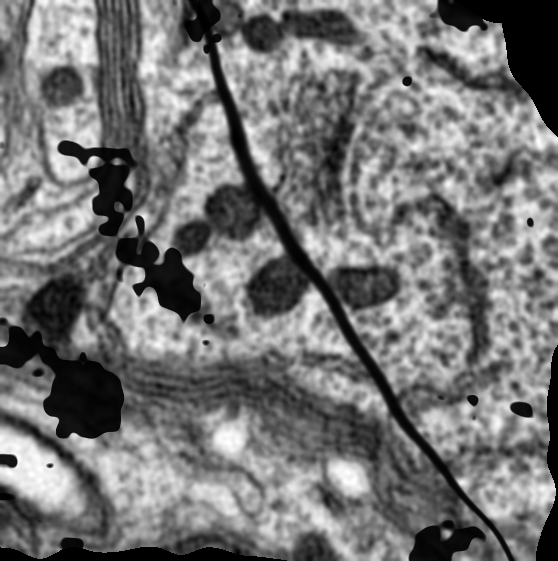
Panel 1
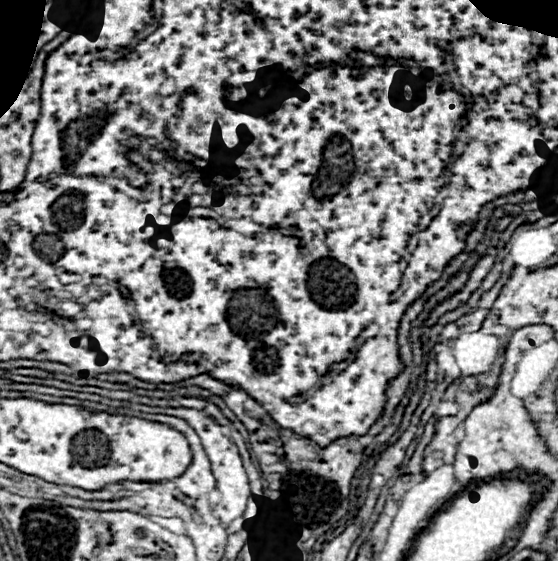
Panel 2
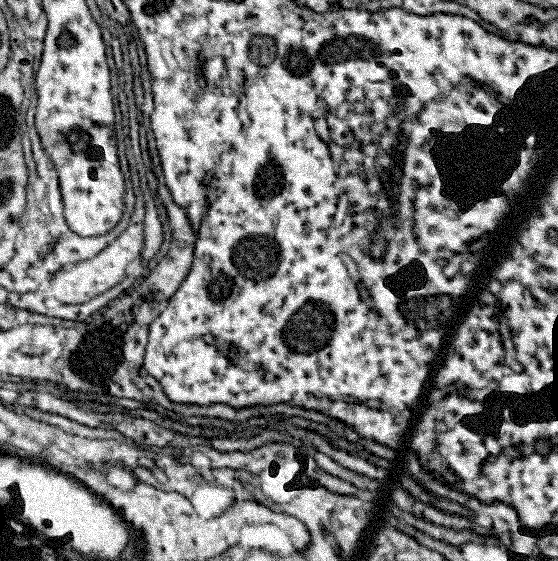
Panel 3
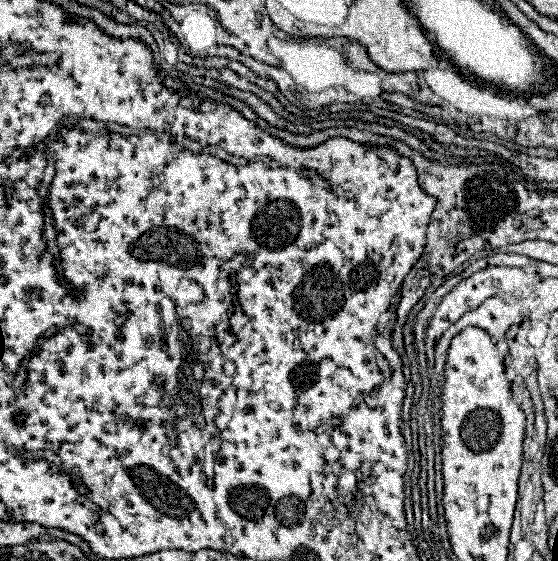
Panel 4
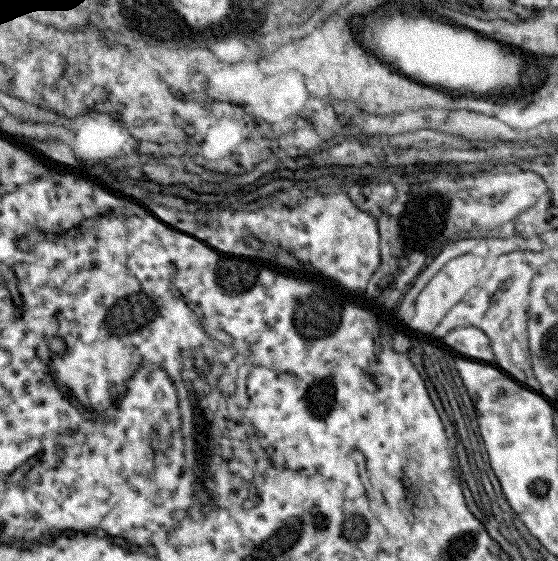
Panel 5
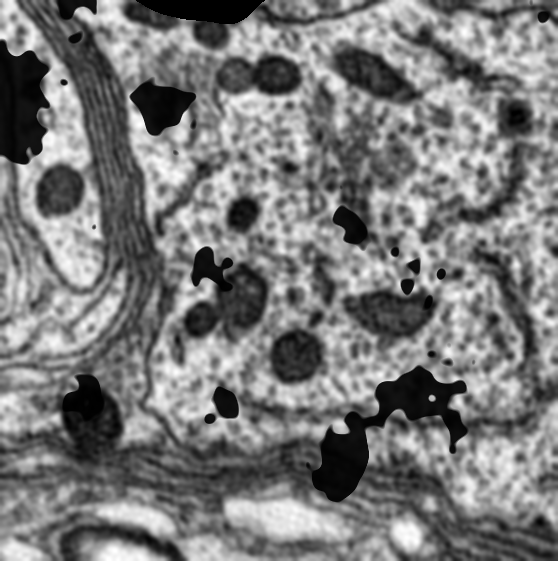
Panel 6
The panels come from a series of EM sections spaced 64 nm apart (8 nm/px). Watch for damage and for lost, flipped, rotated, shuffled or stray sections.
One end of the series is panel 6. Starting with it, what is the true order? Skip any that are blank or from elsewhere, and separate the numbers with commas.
6, 4, 2, 1, 3, 5

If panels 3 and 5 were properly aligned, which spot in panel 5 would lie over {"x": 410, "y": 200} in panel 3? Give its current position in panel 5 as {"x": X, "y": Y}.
{"x": 184, "y": 414}

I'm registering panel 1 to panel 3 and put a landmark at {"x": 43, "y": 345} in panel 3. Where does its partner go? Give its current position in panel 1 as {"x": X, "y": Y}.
{"x": 8, "y": 288}

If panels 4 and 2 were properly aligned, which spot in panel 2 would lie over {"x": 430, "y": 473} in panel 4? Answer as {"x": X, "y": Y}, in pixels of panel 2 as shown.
{"x": 60, "y": 391}

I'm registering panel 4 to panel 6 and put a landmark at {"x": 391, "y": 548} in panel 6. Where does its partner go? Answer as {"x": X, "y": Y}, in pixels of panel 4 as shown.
{"x": 219, "y": 16}

